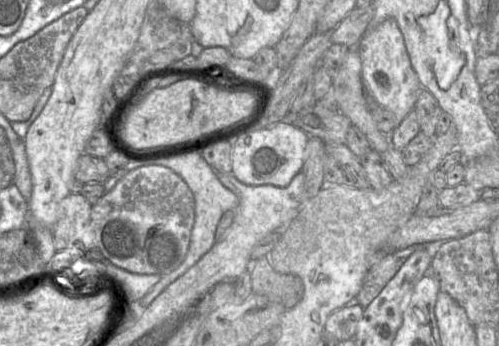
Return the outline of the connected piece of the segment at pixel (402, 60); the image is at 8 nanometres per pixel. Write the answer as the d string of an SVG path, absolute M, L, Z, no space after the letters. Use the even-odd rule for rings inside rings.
M388 18L374 29L367 30L358 43L358 52L362 61L362 81L368 98L393 112L398 126L415 109L422 87L397 21Z

